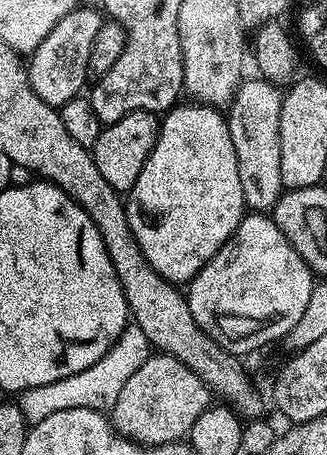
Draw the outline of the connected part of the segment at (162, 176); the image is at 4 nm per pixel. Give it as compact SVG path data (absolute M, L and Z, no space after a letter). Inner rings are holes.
M176 105L162 116L159 124L159 136L155 142L153 153L149 153L149 157L137 177L137 181L125 195L127 220L131 226L133 237L145 257L145 261L149 261L149 265L162 279L166 279L168 283L176 285L190 284L191 280L195 278L195 274L227 244L227 238L235 232L237 225L245 214L245 204L241 193L241 173L237 173L237 153L233 153L233 137L229 137L229 129L227 128L224 112L206 105L183 106Z

